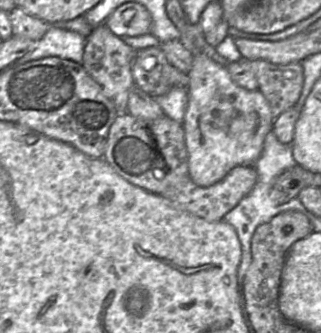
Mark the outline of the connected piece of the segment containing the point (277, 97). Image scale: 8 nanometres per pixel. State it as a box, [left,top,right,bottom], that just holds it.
[250,60,304,118]

